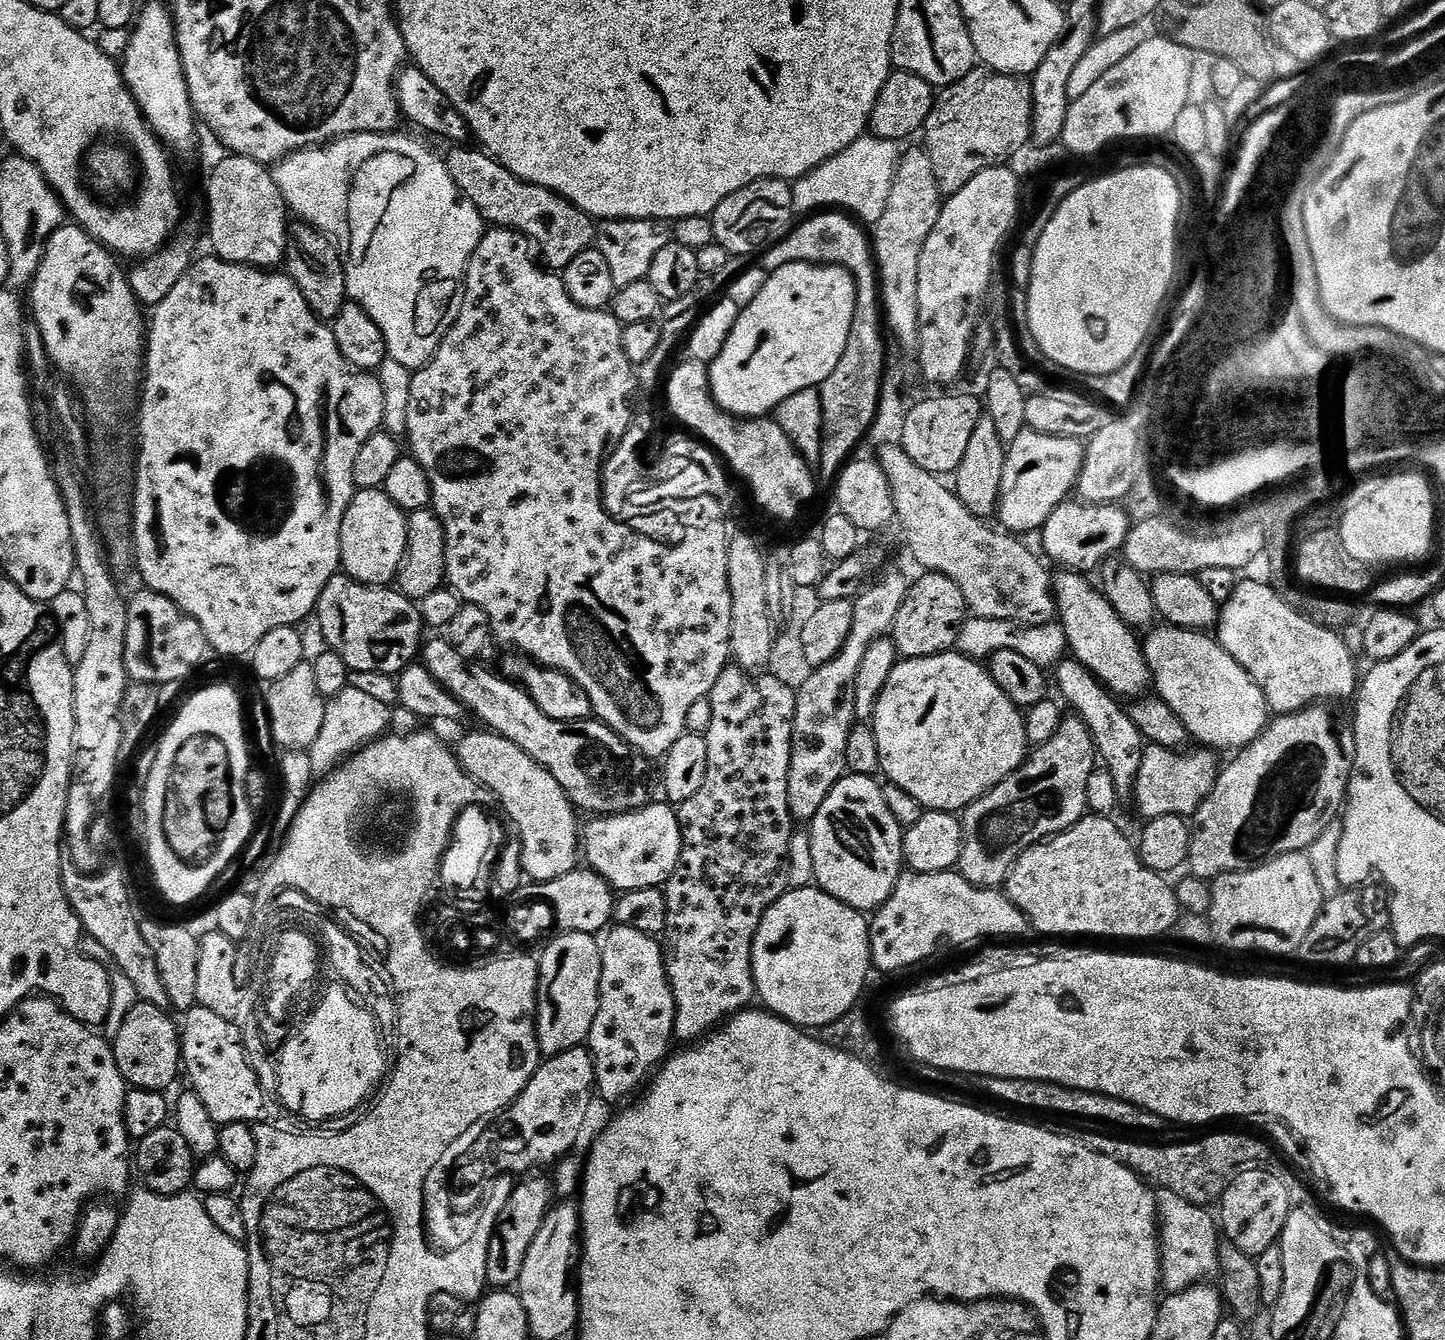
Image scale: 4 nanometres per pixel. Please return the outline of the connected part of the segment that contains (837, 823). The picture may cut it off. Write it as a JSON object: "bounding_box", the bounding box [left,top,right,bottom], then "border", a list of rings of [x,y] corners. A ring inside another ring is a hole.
{"bounding_box":[810,774,905,914],"border":[[[845,774],[830,790],[826,802],[822,802],[822,810],[810,821],[812,837],[812,853],[814,854],[815,887],[826,894],[838,898],[851,908],[857,908],[865,914],[875,913],[890,898],[894,886],[898,882],[904,862],[905,829],[890,814],[890,806],[886,806],[884,789],[871,776],[854,776]]]}

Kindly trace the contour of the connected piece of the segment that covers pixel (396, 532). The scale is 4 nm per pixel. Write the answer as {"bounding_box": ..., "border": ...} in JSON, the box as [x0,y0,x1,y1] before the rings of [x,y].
{"bounding_box":[340,489,408,585],"border":[[[381,489],[359,490],[342,518],[340,567],[343,575],[359,584],[391,585],[397,579],[404,555],[408,517]]]}

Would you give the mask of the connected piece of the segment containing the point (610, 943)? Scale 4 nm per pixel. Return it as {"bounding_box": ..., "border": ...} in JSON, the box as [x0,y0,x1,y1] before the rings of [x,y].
{"bounding_box":[586,924,676,1106],"border":[[[616,924],[609,927],[603,937],[600,957],[600,1005],[598,1014],[594,1014],[594,1026],[590,1026],[586,1047],[592,1054],[596,1071],[595,1091],[600,1098],[616,1106],[621,1102],[631,1101],[649,1083],[650,1077],[669,1055],[668,1043],[673,1043],[674,1040],[676,1007],[664,965],[664,950],[657,937],[642,934],[642,930],[634,930],[630,926]]]}

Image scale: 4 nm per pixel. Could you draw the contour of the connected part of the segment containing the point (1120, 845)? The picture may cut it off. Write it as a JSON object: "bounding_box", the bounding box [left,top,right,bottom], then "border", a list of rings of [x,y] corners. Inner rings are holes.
{"bounding_box":[1006,814,1182,940],"border":[[[1085,814],[1074,827],[1028,848],[1006,876],[1006,895],[1026,914],[1029,925],[1044,936],[1117,936],[1120,940],[1152,940],[1177,927],[1182,909],[1173,885],[1140,860],[1137,845],[1124,837],[1115,819]]]}

